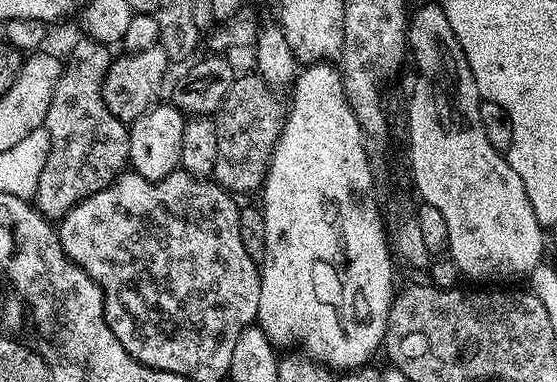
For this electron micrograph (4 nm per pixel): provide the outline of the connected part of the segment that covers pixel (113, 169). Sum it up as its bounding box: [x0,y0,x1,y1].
[34,36,130,220]

